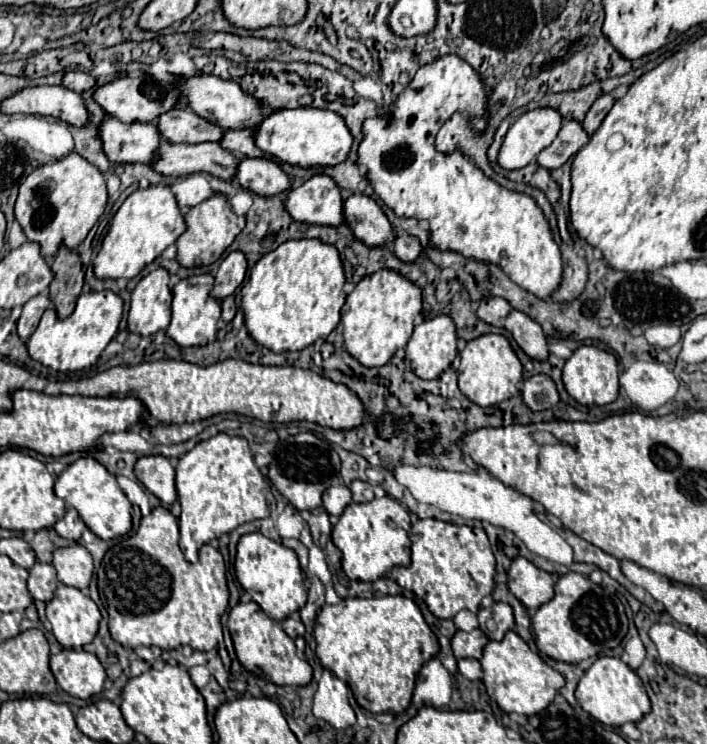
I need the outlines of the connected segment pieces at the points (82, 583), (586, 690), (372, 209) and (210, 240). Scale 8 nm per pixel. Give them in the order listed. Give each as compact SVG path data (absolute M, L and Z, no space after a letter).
M71 544L67 548L59 548L53 554L53 566L57 570L59 582L85 590L93 576L93 558L87 548L79 544Z
M601 656L595 660L595 664L579 680L575 698L587 714L591 714L605 726L623 726L625 722L639 722L651 710L649 696L637 672L631 670L621 658L613 656Z
M353 194L345 200L345 222L367 246L387 246L395 240L395 230L379 204L365 196L365 194Z
M215 194L215 196L207 198L205 202L193 206L185 214L185 224L187 224L187 230L175 242L175 246L177 246L177 262L181 266L185 266L185 268L193 268L193 266L209 266L209 264L213 264L233 244L235 236L243 230L245 218L237 216L231 210L229 200L223 194Z

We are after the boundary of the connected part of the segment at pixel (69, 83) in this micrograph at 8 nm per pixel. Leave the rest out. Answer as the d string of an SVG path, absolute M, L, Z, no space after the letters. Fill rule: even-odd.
M69 70L69 72L65 72L63 86L69 90L75 90L75 92L85 92L95 86L95 78L81 70Z

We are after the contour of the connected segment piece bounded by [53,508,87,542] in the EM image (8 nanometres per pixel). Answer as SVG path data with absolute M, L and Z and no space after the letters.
M69 508L67 514L53 526L55 532L61 536L61 538L67 538L71 542L77 542L81 538L81 534L85 532L85 522L79 518L77 510L75 508Z

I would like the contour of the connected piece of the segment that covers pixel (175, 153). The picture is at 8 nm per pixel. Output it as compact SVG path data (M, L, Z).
M163 142L163 150L159 150L159 162L155 162L153 170L165 176L187 176L193 172L209 172L221 180L233 180L241 158L221 148L217 142L203 144L171 144Z

